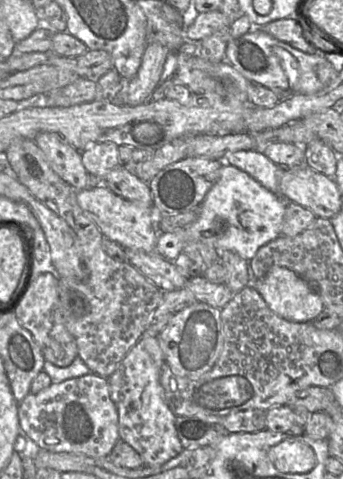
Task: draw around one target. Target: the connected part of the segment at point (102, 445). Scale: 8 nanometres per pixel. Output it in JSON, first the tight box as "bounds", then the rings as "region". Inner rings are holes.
{"bounds":[18,373,119,458],"region":[[[90,373],[51,385],[37,394],[29,393],[18,403],[21,433],[39,448],[56,453],[72,453],[90,458],[106,458],[119,440],[118,412],[110,397],[108,379]]]}

